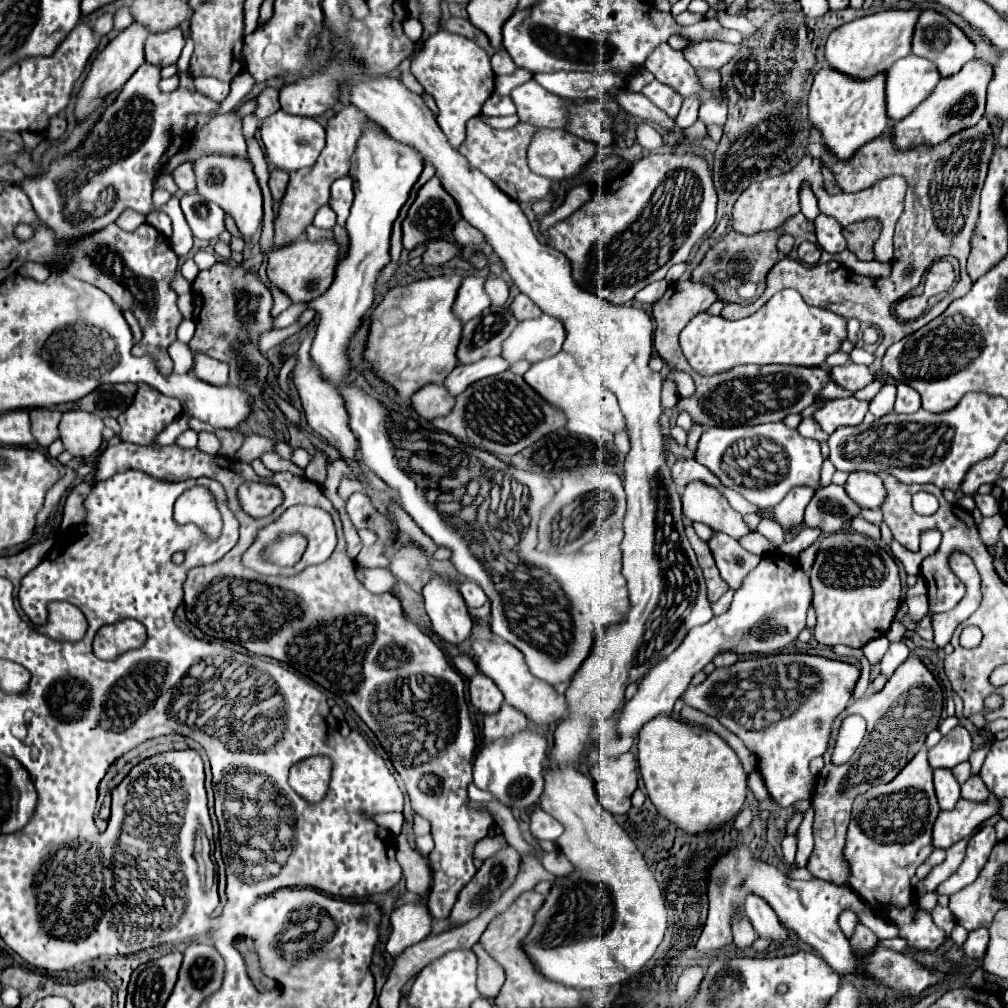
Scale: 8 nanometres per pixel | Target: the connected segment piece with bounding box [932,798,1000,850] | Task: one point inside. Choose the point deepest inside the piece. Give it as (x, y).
(960, 823)

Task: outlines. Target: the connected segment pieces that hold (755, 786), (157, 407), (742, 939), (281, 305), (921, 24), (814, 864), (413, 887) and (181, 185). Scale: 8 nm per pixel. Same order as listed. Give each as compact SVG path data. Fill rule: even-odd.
M756 770L748 776L748 788L752 790L752 794L754 794L754 798L756 798L758 802L770 798L770 794L768 794L768 790L766 790L766 786L764 786L762 776L760 776Z
M138 384L138 392L132 404L118 416L118 424L122 428L120 438L124 442L148 446L152 444L156 434L160 434L180 414L182 406L178 404L178 400L162 396L148 384Z
M742 914L738 918L734 918L734 942L736 946L750 946L756 940L756 932L750 924L750 920Z
M270 288L270 292L272 292L272 296L274 296L274 306L272 306L272 316L278 316L282 310L286 310L292 302L290 302L290 298L286 298L286 294L284 292L280 292L278 288Z
M926 10L918 16L918 24L914 26L912 54L930 60L938 68L940 78L946 78L946 76L952 76L954 72L958 72L966 62L970 62L974 58L976 46L964 36L964 32L960 28L956 28L952 22L948 22L948 18L944 18L942 14L938 14L934 10Z
M908 656L904 664L896 668L886 686L866 700L854 700L840 716L836 716L832 730L838 732L840 722L850 716L860 714L868 722L866 736L852 760L834 766L830 756L824 756L824 770L816 776L812 806L814 806L814 852L808 862L808 870L816 878L826 878L834 884L848 882L848 864L842 858L842 848L846 840L846 828L850 822L850 808L858 794L866 792L874 784L886 784L896 778L896 774L922 750L928 732L932 732L942 714L942 690L930 670L920 662L918 656Z
M405 835L395 837L396 860L402 866L406 888L414 894L424 894L430 888L430 868L414 848L411 848Z
M188 162L180 164L178 168L174 168L172 170L172 178L174 178L178 190L184 192L184 194L192 192L196 188L196 184L194 184L194 172L192 172L192 166Z

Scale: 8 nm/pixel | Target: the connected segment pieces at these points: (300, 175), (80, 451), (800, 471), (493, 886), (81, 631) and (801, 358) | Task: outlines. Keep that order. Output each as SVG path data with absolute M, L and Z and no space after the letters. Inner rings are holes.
M348 104L346 108L342 108L338 114L334 114L328 120L326 146L324 146L318 162L312 168L302 168L302 170L290 174L286 194L280 200L278 216L274 220L274 246L276 248L282 248L282 246L298 240L304 234L306 226L312 224L318 208L326 206L330 202L330 186L334 180L348 174L350 158L358 144L358 136L362 136L362 124L366 124L366 120L368 120L366 114L358 108L354 108L354 104Z
M70 410L62 414L58 424L64 450L76 458L88 458L102 446L102 418L84 410Z
M784 422L760 424L760 426L734 426L734 428L708 428L702 432L702 438L696 448L696 460L710 468L724 486L740 492L748 502L770 508L788 494L794 486L812 486L820 488L820 468L822 454L820 444L810 438L802 438L798 430L788 428ZM758 452L758 486L740 486L742 474L754 464L754 454Z
M512 846L500 850L498 854L490 856L488 860L484 860L484 864L480 866L480 870L474 874L474 878L462 888L462 892L460 892L454 908L450 912L452 926L466 924L466 922L474 920L482 910L486 910L494 900L498 900L498 896L502 896L502 892L506 892L510 888L510 884L514 882L514 878L518 874L518 868L520 868L520 854Z
M50 602L46 626L35 626L36 632L42 632L54 640L62 642L78 642L86 634L86 618L84 614L68 604L68 602Z
M782 290L768 300L756 314L742 320L724 320L722 316L710 316L700 312L680 334L680 346L684 356L704 376L720 370L730 370L740 364L790 364L820 368L826 358L840 350L848 338L848 320L834 312L808 306L794 290Z

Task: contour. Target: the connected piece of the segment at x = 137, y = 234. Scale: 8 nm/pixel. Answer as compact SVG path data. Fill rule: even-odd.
M110 224L92 236L76 240L76 246L68 254L74 256L74 262L68 266L70 274L104 290L122 310L134 312L144 336L132 348L132 354L152 356L158 372L168 376L172 372L168 346L176 340L182 314L176 306L178 296L170 286L178 268L178 256L170 248L166 236L150 224L142 224L134 232L124 232L116 224Z

